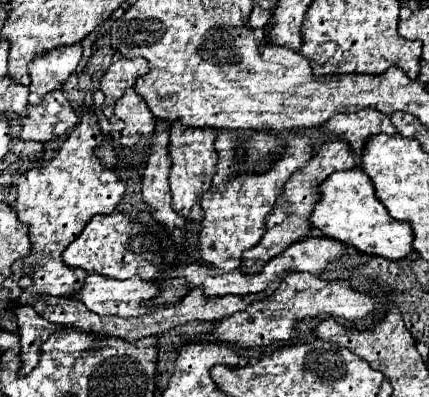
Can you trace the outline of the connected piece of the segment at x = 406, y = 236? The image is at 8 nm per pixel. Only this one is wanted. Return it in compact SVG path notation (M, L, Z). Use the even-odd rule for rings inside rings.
M361 168L333 172L321 184L321 200L315 204L311 222L325 236L345 244L353 244L359 252L383 256L387 260L403 260L413 252L413 228L407 222L389 216L387 208L377 200L373 184Z

